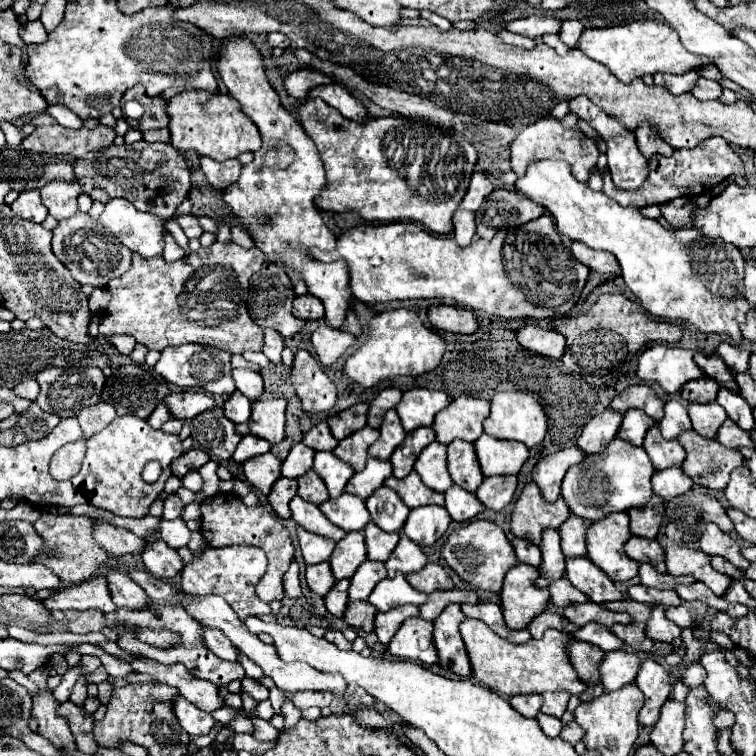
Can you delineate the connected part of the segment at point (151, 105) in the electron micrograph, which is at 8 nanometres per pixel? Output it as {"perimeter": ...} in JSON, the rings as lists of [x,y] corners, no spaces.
{"perimeter":[[[131,88],[129,92],[125,92],[123,102],[129,102],[129,100],[137,100],[145,108],[145,114],[139,120],[125,118],[133,130],[147,132],[147,130],[155,130],[155,128],[167,128],[169,120],[167,120],[167,112],[165,112],[165,100],[161,100],[157,96],[155,98],[145,96],[145,92],[141,92],[141,88]]]}

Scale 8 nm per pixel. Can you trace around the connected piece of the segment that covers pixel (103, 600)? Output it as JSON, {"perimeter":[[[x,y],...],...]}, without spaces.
{"perimeter":[[[95,576],[93,580],[85,580],[81,584],[65,586],[57,594],[43,600],[49,610],[89,610],[95,608],[103,614],[115,612],[117,606],[113,604],[109,584],[105,576]]]}

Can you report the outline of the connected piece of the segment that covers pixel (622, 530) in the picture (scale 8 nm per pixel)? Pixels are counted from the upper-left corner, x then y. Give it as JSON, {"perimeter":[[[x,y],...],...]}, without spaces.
{"perimeter":[[[627,512],[609,514],[587,528],[587,556],[613,582],[627,582],[639,572],[639,564],[623,550],[623,544],[629,538],[631,530]]]}

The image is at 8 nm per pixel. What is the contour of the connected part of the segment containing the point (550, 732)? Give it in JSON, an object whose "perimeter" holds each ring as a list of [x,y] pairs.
{"perimeter":[[[539,712],[537,720],[539,720],[539,726],[541,726],[541,730],[543,730],[543,732],[545,732],[549,738],[557,738],[557,736],[561,734],[561,728],[563,728],[563,724],[561,724],[561,720],[559,720],[559,718],[545,716],[545,714],[541,714],[541,712]]]}

